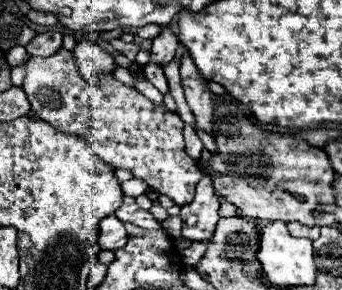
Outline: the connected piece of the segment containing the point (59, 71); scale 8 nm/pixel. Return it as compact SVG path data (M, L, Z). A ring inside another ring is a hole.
M63 48L49 58L29 58L21 88L29 98L31 110L41 120L65 134L85 136L95 152L113 168L131 170L135 178L145 180L159 194L171 196L179 206L193 200L203 172L185 154L183 120L165 106L153 104L141 92L111 76L101 78L101 88L91 86L81 78L73 62L73 52Z

